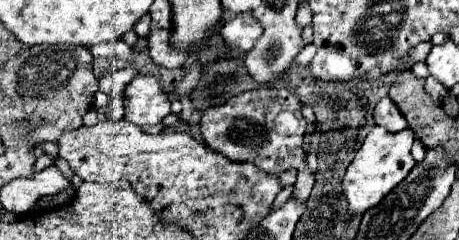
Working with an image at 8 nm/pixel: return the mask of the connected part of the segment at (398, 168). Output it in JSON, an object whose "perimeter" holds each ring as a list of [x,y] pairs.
{"perimeter":[[[374,126],[370,130],[370,134],[364,138],[360,150],[356,152],[342,180],[342,192],[348,200],[348,214],[364,214],[366,210],[374,208],[396,184],[404,180],[404,176],[416,164],[416,160],[410,154],[412,140],[414,140],[412,128],[406,128],[404,132],[396,132],[396,134],[380,126]]]}

